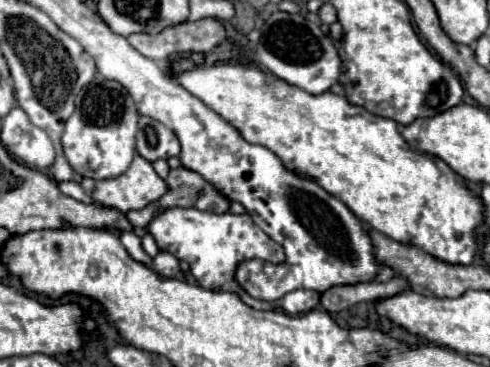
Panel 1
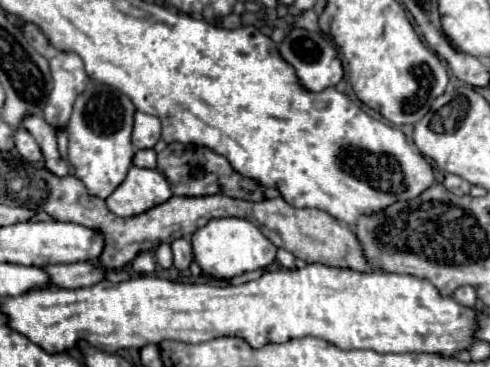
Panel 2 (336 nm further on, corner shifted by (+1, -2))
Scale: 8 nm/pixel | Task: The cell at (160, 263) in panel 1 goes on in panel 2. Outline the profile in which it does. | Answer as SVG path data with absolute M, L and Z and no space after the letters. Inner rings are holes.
M178 238L172 242L172 252L174 252L174 266L178 270L186 270L190 266L190 262L194 260L192 254L192 242L186 238Z

